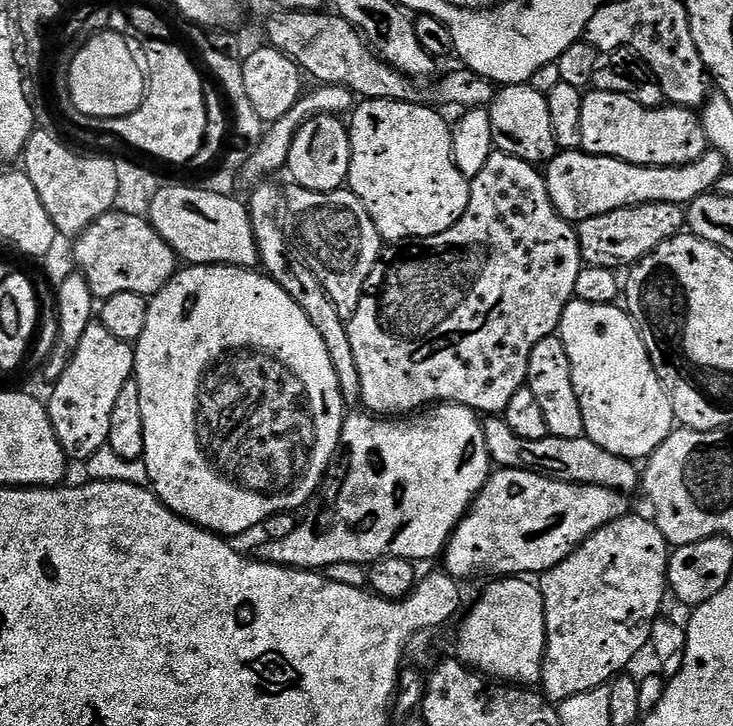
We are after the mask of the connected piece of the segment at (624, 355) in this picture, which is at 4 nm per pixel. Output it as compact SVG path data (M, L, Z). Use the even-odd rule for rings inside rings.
M573 299L567 306L560 319L558 335L562 346L566 346L566 358L570 358L570 374L574 378L574 390L578 394L578 406L582 406L582 422L584 423L584 435L594 441L602 450L610 450L610 454L618 454L622 458L633 462L643 461L666 442L666 438L677 427L676 415L670 406L670 398L650 362L650 354L646 350L646 342L643 341L643 335L640 333L639 326L632 319L631 314L625 310L619 303L615 304L595 304L594 302L582 302Z

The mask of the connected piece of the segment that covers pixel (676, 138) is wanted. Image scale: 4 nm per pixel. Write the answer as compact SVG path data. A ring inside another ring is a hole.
M589 91L582 102L582 142L580 148L592 156L613 156L638 166L674 166L693 164L710 145L704 133L703 119L693 109L679 106L647 108L626 94Z

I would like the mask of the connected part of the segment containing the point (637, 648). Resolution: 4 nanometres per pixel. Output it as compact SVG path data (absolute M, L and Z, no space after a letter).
M629 514L609 524L603 524L590 539L583 540L580 546L575 548L563 562L539 577L538 587L544 599L544 609L546 610L546 646L544 647L544 665L542 666L539 687L542 689L543 695L547 697L549 701L571 701L576 696L592 694L597 690L603 689L605 685L611 681L612 677L621 675L621 673L627 669L624 667L626 667L640 651L645 651L645 649L649 647L651 628L662 612L663 594L669 591L667 578L669 555L670 545L664 541L664 535L658 530L658 526L651 519L643 520L640 516Z

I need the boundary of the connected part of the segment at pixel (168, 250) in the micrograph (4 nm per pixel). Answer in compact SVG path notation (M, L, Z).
M113 210L102 218L98 218L79 236L75 237L76 244L76 264L79 275L90 286L93 297L97 301L103 302L114 294L142 294L149 298L161 292L165 286L172 281L172 277L178 271L178 257L176 251L164 241L156 231L153 230L151 223L143 215L131 216L128 212Z

